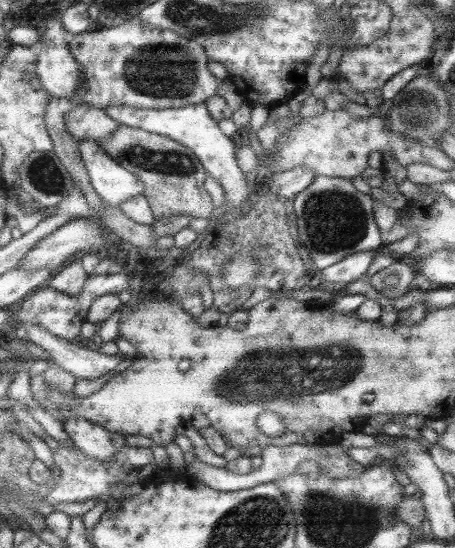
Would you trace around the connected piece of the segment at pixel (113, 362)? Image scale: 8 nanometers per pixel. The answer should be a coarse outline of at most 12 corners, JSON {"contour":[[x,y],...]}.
{"contour":[[37,324],[25,340],[76,379],[101,378],[124,359],[57,338]]}

